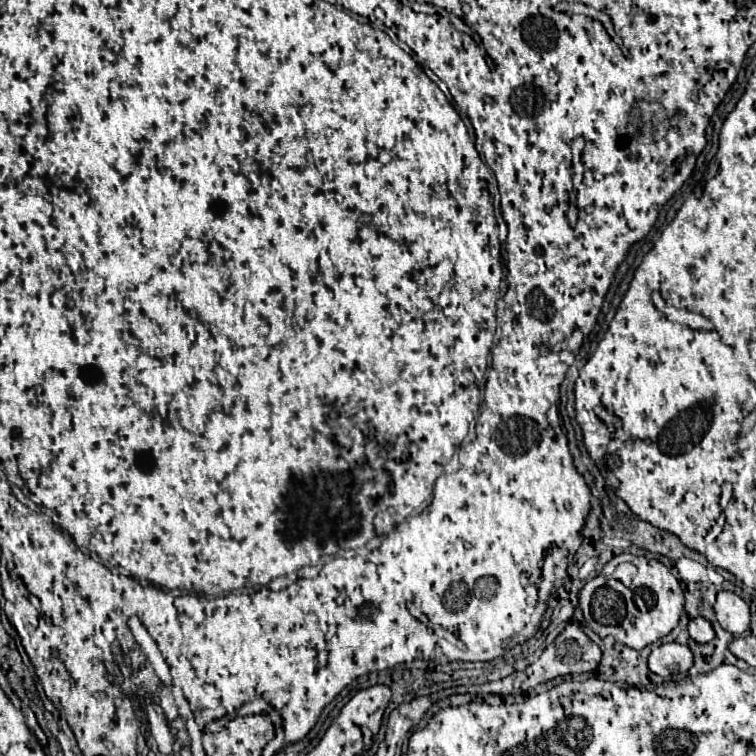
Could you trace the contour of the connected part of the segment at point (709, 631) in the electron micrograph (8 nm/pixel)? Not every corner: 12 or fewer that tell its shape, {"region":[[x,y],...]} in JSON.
{"region":[[704,618],[690,620],[690,638],[708,644],[716,636]]}

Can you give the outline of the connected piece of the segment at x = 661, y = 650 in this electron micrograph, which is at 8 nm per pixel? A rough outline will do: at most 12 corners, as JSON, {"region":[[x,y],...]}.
{"region":[[678,642],[654,646],[648,668],[658,676],[686,672],[692,652]]}

